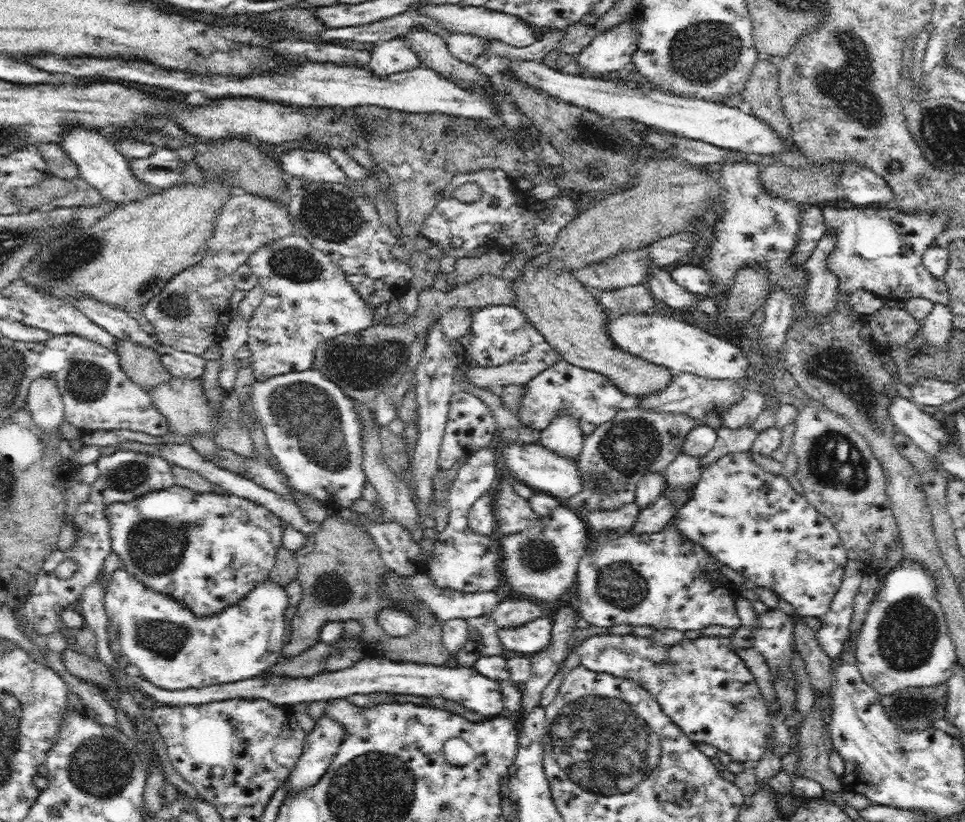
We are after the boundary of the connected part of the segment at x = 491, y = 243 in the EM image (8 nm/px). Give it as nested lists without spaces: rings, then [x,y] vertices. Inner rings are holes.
[[[485,168],[467,173],[458,173],[445,188],[445,197],[426,217],[424,224],[421,226],[421,234],[424,234],[434,244],[438,243],[442,248],[441,253],[450,254],[456,257],[457,260],[470,257],[470,254],[474,254],[474,250],[480,252],[480,248],[482,250],[488,249],[488,251],[498,249],[500,253],[510,254],[511,260],[514,254],[522,254],[520,258],[524,258],[524,261],[527,262],[533,261],[539,254],[550,253],[556,243],[558,234],[564,229],[564,226],[579,215],[576,202],[570,196],[558,197],[557,195],[545,201],[540,201],[532,197],[529,191],[515,186],[514,182],[514,178],[507,175],[502,169]],[[464,182],[476,182],[482,188],[482,198],[478,202],[464,204],[464,202],[458,202],[454,198],[452,192]],[[452,238],[460,238],[462,246],[454,246]]]

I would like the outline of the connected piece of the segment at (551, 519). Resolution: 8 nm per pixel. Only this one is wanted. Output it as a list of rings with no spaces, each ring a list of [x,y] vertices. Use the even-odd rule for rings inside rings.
[[[560,504],[557,507],[550,516],[540,518],[529,529],[514,534],[503,534],[497,542],[501,550],[501,571],[505,581],[510,584],[511,591],[516,596],[534,600],[543,607],[556,604],[570,588],[576,588],[577,566],[590,544],[591,529],[584,518],[570,506]]]

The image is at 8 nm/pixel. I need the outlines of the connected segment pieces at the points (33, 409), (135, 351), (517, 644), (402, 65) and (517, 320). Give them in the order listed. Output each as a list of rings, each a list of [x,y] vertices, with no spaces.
[[[36,378],[27,393],[26,408],[44,432],[59,432],[65,418],[63,396],[54,379]]]
[[[118,339],[115,352],[127,377],[144,391],[168,383],[173,378],[172,374],[163,368],[160,355],[149,346]]]
[[[540,617],[515,628],[499,628],[499,637],[504,648],[522,654],[533,654],[548,644],[551,626],[549,618]]]
[[[401,37],[380,41],[371,50],[369,69],[380,78],[420,66],[417,54]]]
[[[493,305],[474,310],[470,326],[472,333],[469,344],[470,363],[480,367],[496,367],[510,364],[513,360],[526,354],[537,339],[526,326],[525,316],[519,308],[509,305]]]

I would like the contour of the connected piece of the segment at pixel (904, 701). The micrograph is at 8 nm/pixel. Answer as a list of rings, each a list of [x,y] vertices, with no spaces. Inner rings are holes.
[[[947,683],[936,686],[908,687],[881,695],[884,715],[902,731],[930,729],[934,722],[947,718]]]

